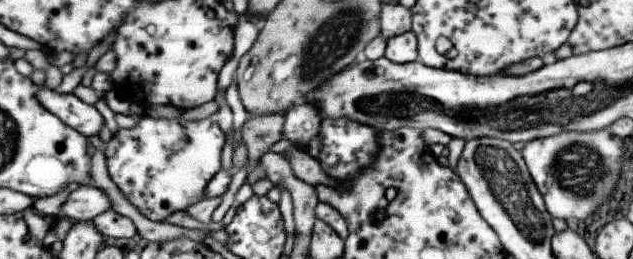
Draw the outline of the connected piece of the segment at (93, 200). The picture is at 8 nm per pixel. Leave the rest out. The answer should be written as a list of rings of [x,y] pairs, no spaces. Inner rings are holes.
[[[81,186],[66,199],[58,218],[67,217],[72,223],[94,220],[98,215],[112,210],[110,197],[95,186]]]

